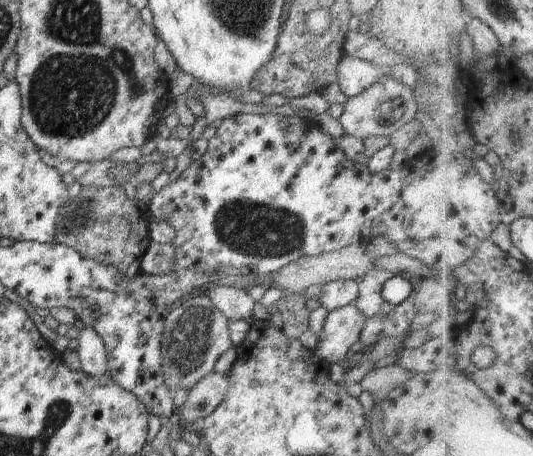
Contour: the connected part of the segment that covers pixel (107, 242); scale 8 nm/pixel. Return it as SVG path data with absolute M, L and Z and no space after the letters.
M121 186L109 188L83 187L78 196L68 200L58 211L56 242L77 251L84 259L112 265L125 273L128 266L140 259L150 245L149 222L141 206L131 201Z

